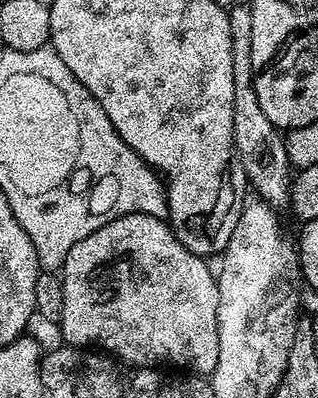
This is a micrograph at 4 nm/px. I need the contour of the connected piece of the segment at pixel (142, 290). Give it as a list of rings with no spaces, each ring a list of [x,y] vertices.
[[[118,215],[99,225],[96,233],[84,237],[84,241],[76,241],[68,253],[66,262],[60,268],[62,284],[64,285],[64,313],[60,320],[63,344],[83,349],[101,349],[111,356],[117,357],[126,365],[166,365],[162,363],[179,363],[179,368],[189,369],[194,373],[213,372],[218,354],[220,341],[218,340],[218,280],[215,272],[205,258],[193,255],[192,252],[178,240],[177,235],[163,220],[154,215]]]

